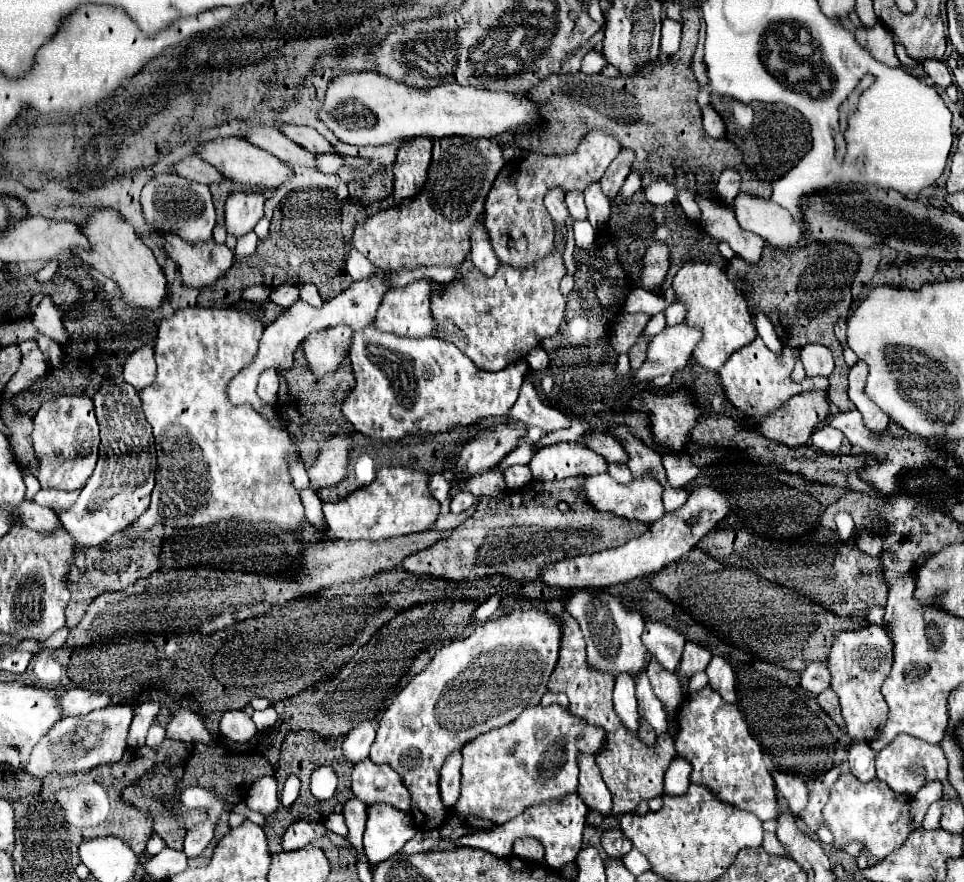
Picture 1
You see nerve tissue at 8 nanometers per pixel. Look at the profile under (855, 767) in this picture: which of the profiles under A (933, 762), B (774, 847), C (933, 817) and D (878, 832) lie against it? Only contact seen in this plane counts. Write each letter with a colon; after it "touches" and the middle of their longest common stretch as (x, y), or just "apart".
A: touches (875, 765)
B: apart
C: apart
D: touches (858, 778)

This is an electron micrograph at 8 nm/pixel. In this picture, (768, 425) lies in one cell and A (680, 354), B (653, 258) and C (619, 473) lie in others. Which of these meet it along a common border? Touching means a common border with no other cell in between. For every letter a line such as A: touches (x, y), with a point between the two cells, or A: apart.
A: apart
B: apart
C: apart

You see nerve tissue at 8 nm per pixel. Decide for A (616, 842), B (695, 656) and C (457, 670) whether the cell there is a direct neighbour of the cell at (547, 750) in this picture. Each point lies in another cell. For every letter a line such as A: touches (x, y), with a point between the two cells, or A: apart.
A: apart
B: apart
C: touches (501, 726)

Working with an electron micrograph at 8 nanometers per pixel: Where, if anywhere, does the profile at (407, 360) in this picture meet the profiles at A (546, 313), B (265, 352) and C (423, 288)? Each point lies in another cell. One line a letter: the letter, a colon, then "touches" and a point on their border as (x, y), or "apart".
A: touches (472, 360)
B: touches (364, 327)
C: touches (398, 334)

